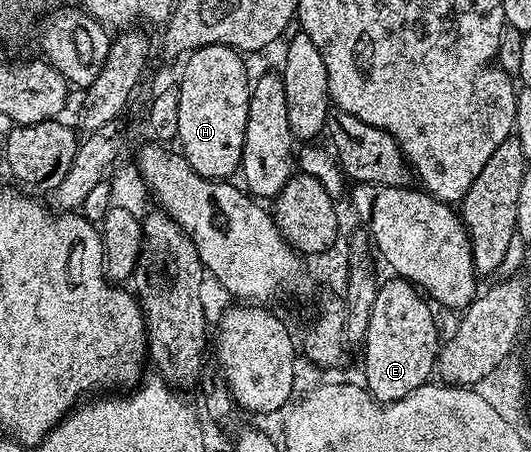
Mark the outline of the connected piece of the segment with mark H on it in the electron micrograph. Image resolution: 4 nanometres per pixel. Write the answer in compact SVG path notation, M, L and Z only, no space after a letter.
M208 44L189 52L185 56L186 68L182 71L182 80L176 83L180 93L180 129L176 140L180 154L186 158L188 165L200 177L226 181L230 174L237 172L242 166L242 150L244 149L244 129L248 121L248 105L250 104L251 76L246 76L246 63L241 54L224 44Z

